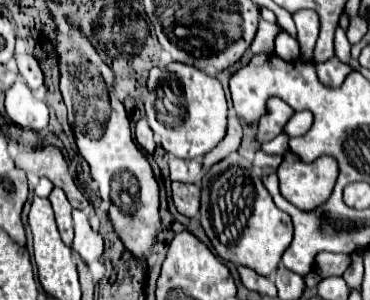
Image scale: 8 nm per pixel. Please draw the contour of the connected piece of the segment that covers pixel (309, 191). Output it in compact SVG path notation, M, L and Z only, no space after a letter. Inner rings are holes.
M287 152L277 168L281 194L299 210L315 210L331 196L337 170L339 164L333 156L319 156L307 164L293 152Z

